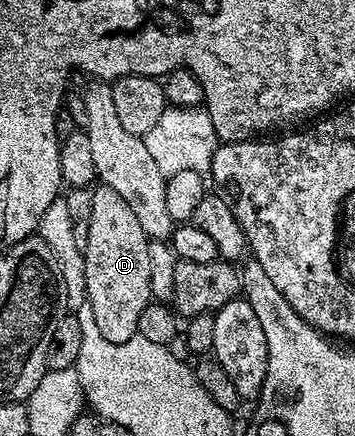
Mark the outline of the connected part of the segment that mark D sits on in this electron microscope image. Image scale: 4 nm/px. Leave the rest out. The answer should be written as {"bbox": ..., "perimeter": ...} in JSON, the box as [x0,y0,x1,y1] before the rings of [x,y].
{"bbox":[86,187,152,341],"perimeter":[[[105,187],[93,190],[92,217],[89,224],[86,299],[88,313],[96,319],[100,335],[109,341],[130,341],[139,336],[137,324],[140,313],[152,302],[150,295],[149,245],[144,227],[140,227],[132,207]]]}

